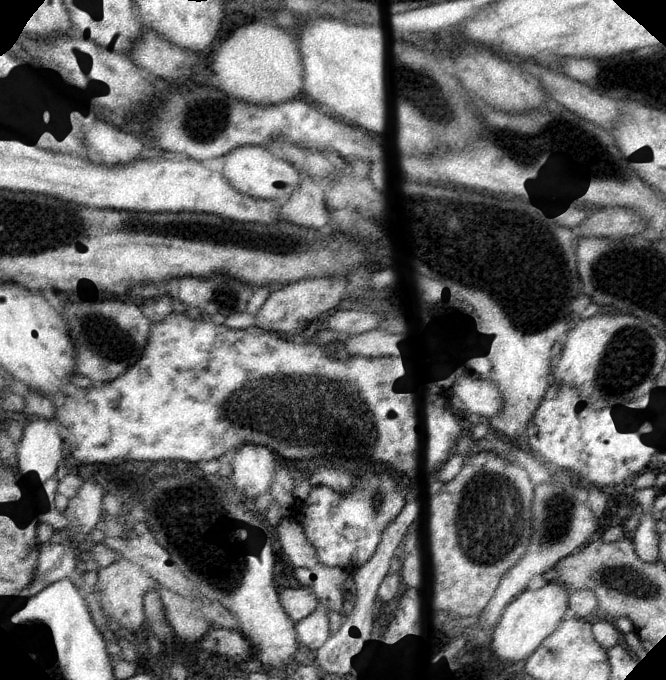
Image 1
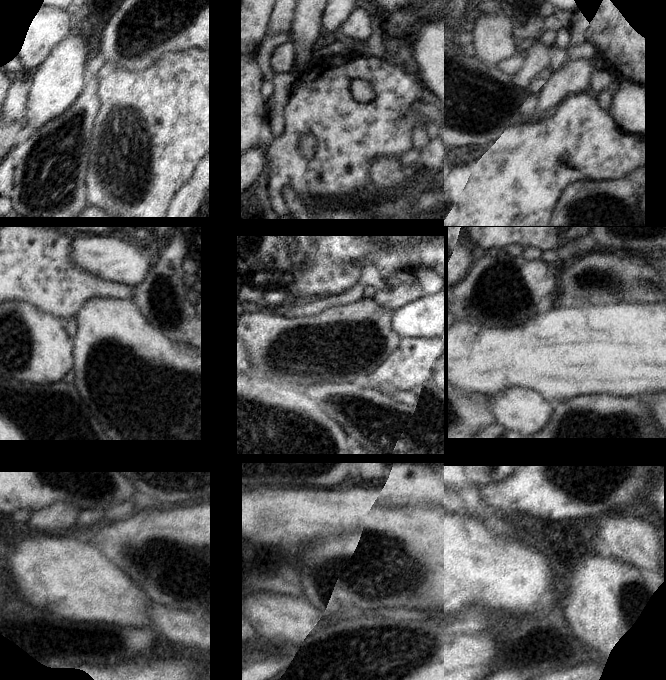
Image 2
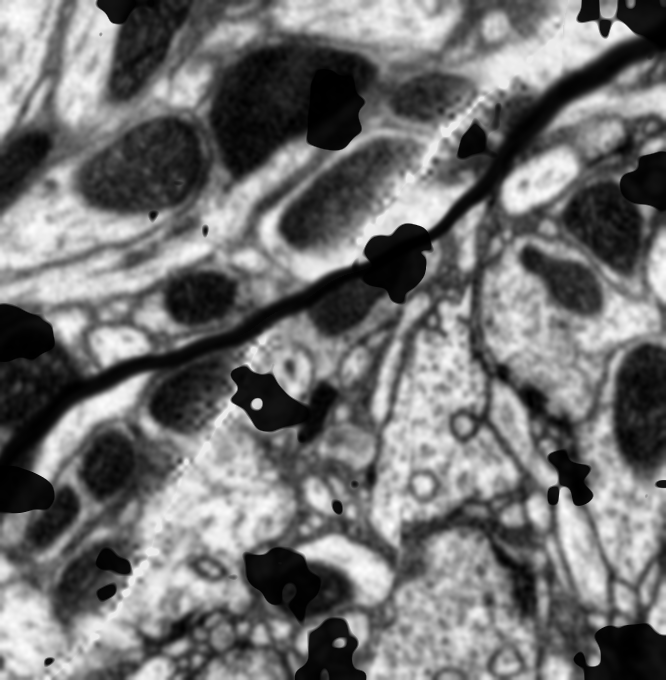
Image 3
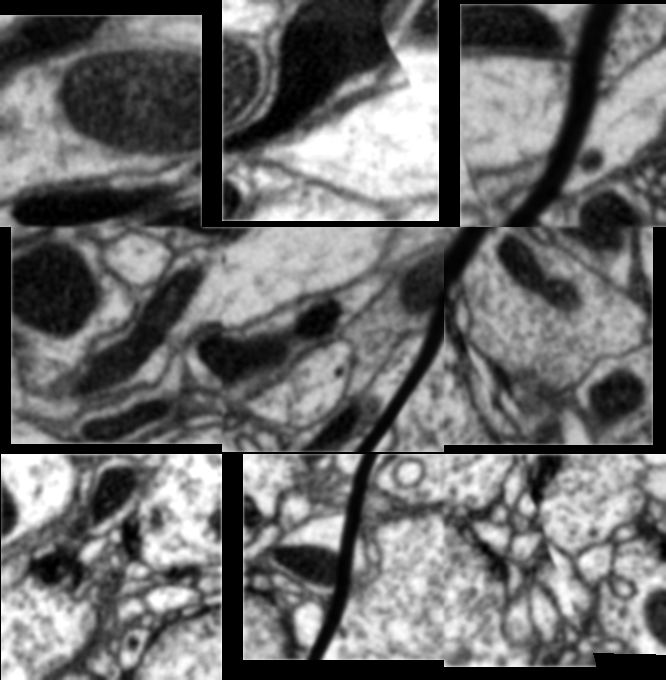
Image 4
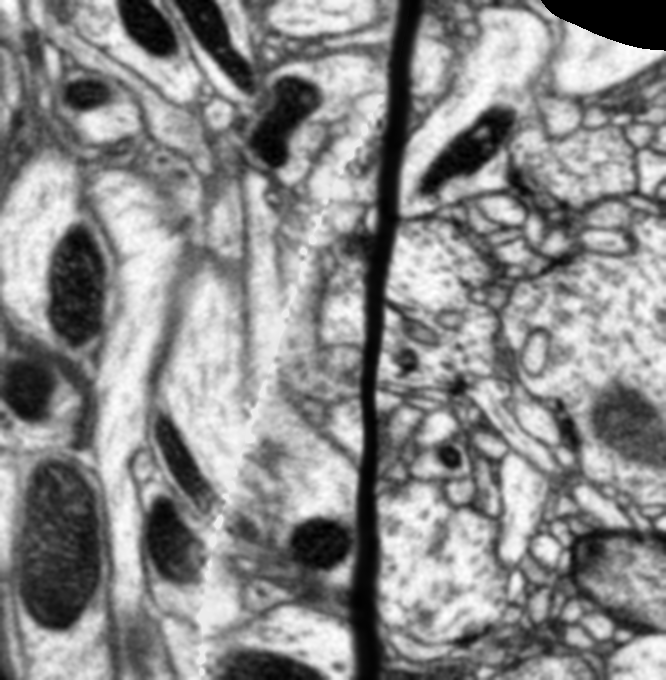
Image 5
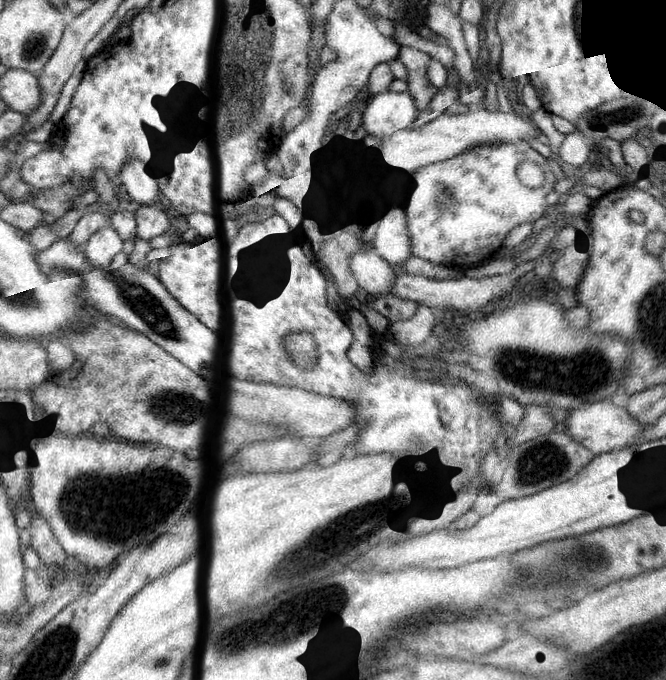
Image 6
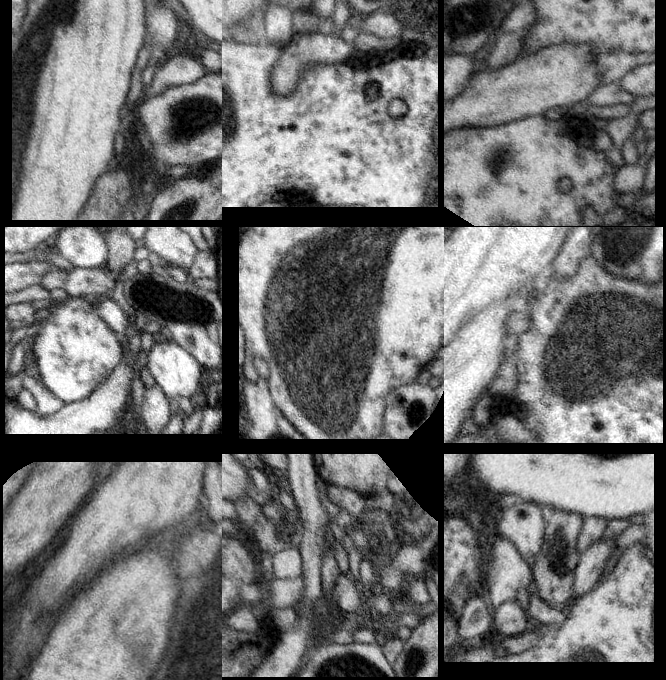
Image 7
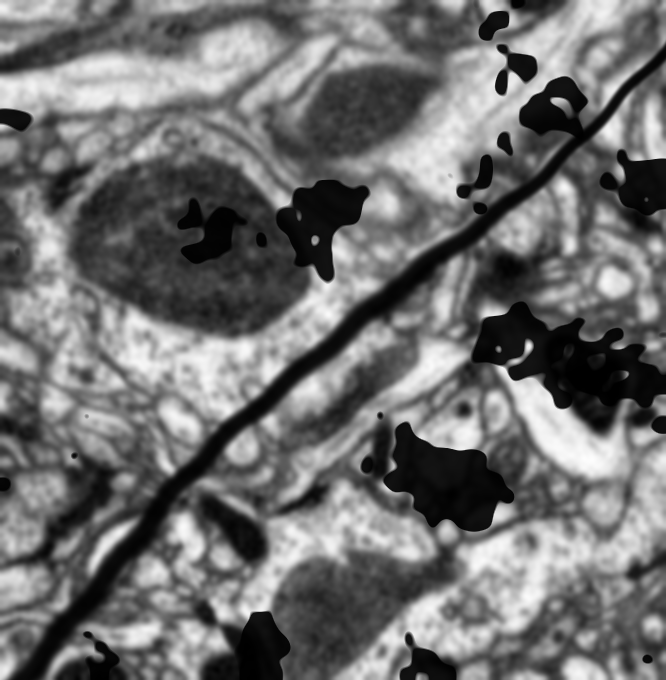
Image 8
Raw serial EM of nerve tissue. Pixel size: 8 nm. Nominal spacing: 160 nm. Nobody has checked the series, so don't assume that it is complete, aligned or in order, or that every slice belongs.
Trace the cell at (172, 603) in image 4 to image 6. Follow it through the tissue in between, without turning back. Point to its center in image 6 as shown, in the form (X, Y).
(386, 114)

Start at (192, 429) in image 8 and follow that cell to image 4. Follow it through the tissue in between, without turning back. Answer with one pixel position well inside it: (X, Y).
(353, 461)

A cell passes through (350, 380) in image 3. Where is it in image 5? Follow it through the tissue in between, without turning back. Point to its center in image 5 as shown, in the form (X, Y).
(402, 272)

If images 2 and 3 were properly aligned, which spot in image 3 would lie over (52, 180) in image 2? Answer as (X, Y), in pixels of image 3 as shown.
(610, 225)

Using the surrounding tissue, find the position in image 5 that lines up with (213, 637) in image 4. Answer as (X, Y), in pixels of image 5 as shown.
(594, 551)

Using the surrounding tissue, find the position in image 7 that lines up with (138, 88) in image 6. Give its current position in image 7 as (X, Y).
(426, 255)

